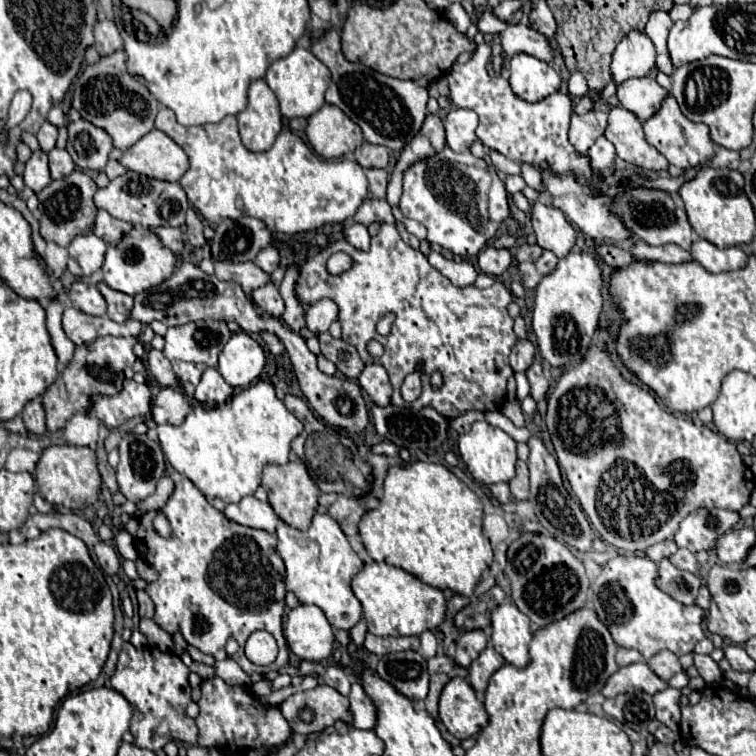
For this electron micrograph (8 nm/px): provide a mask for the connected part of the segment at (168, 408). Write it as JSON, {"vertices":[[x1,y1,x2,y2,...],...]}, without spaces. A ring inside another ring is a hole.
{"vertices":[[170,387,160,389,152,405,152,417,158,425,162,423,180,425,188,413,190,413,190,403,180,389,170,389]]}

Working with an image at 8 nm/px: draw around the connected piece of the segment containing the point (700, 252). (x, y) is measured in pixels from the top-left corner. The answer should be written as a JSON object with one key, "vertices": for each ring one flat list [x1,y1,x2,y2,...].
{"vertices":[[698,239,692,243,692,259,698,261,708,273,724,273,724,271,738,271,748,265,748,255,740,247,718,249,716,245]]}

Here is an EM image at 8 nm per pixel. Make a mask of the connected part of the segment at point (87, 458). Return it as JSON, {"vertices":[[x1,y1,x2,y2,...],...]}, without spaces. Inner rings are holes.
{"vertices":[[52,445,42,451,36,467,38,493,52,505,62,505,68,509,84,509,98,499,100,493,100,473,96,467,96,453,90,447,72,445]]}

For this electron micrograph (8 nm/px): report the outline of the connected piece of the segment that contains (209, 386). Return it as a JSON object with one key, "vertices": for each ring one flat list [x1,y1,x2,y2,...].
{"vertices":[[210,367,204,371,200,383,196,385,194,399,206,405,218,405,224,403,232,395,232,391,234,389,222,379,222,375,214,367]]}

